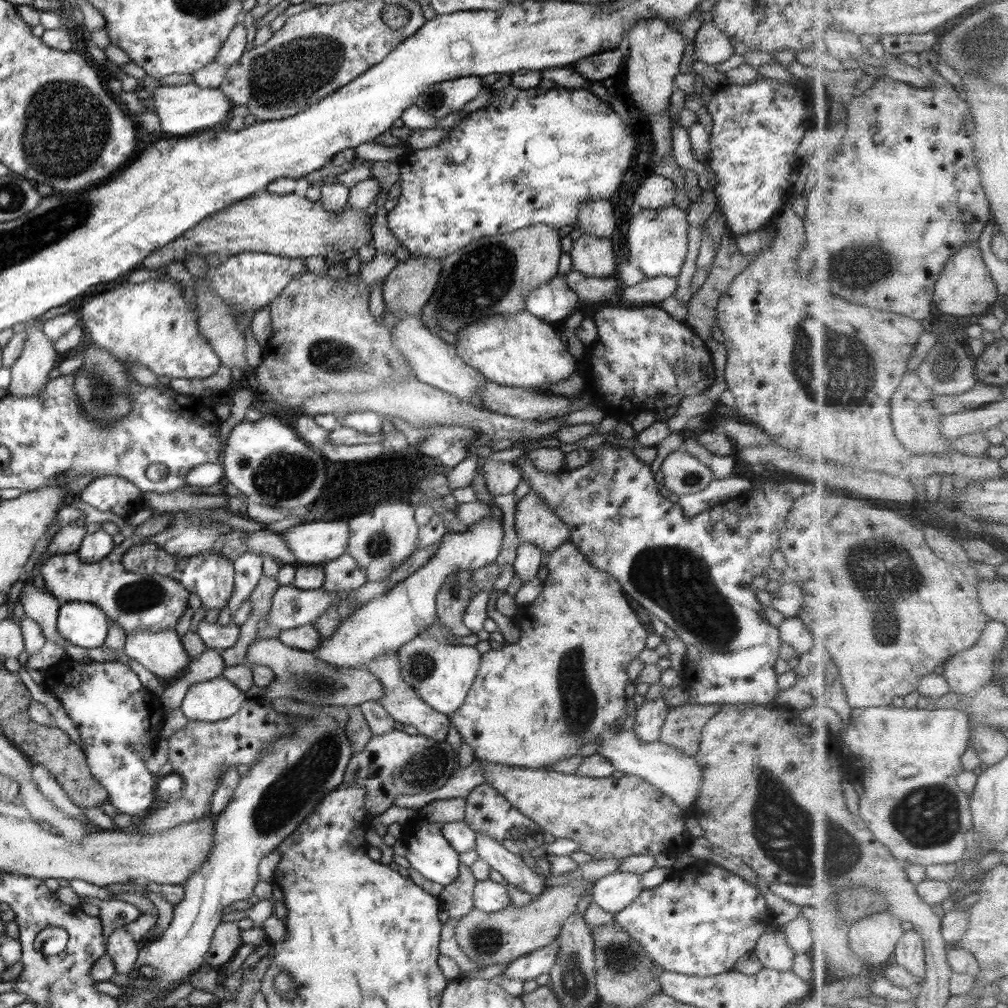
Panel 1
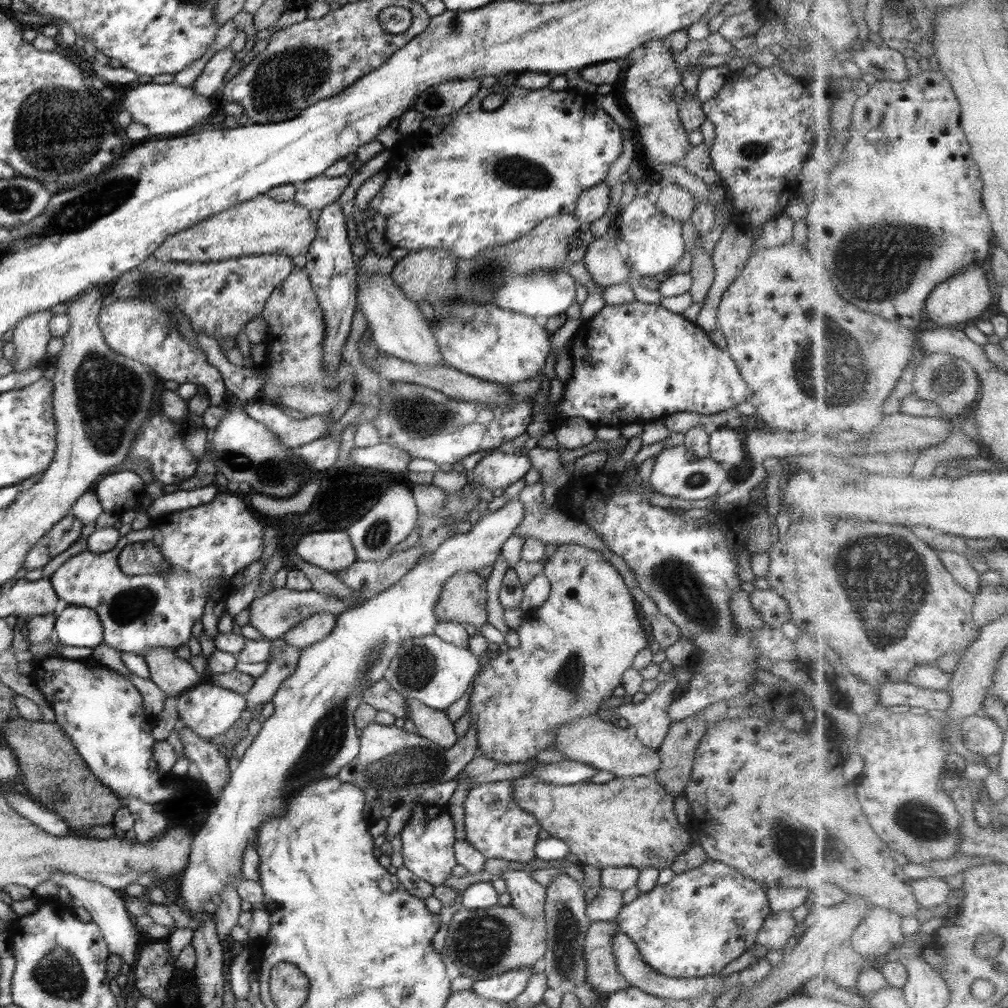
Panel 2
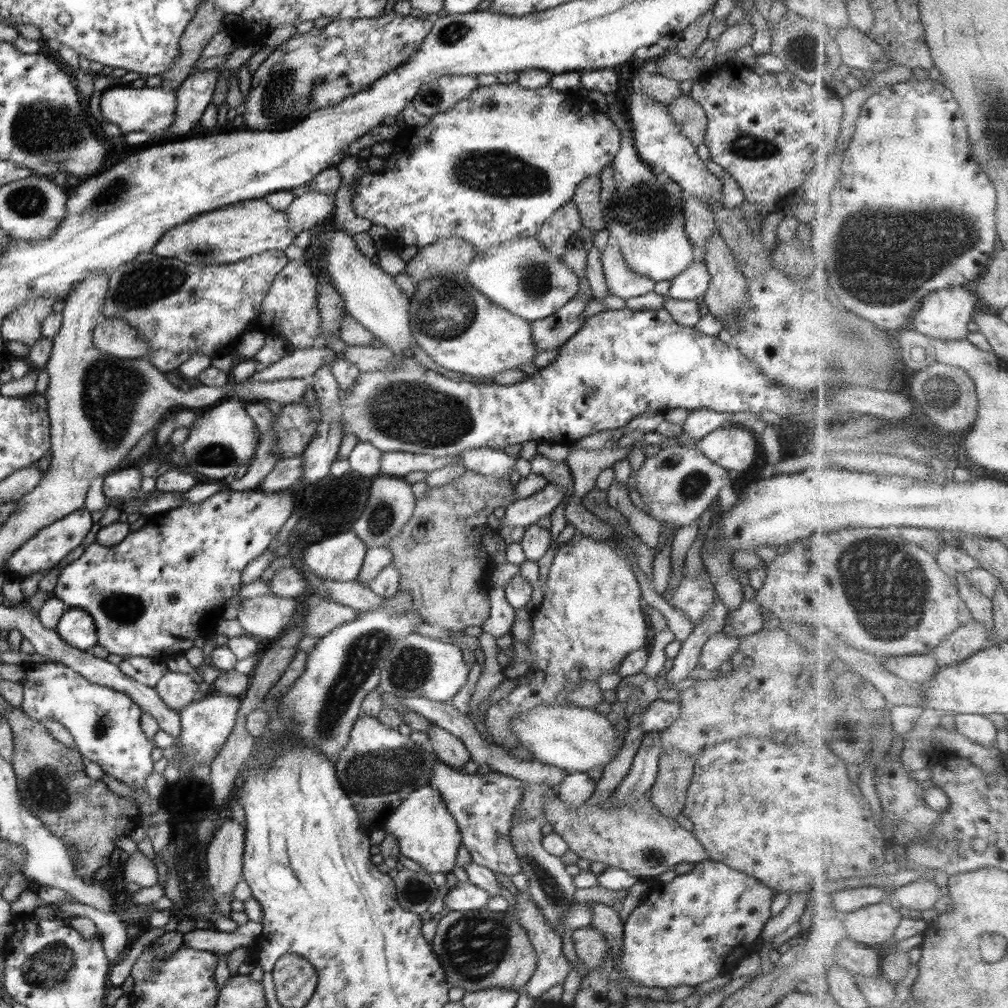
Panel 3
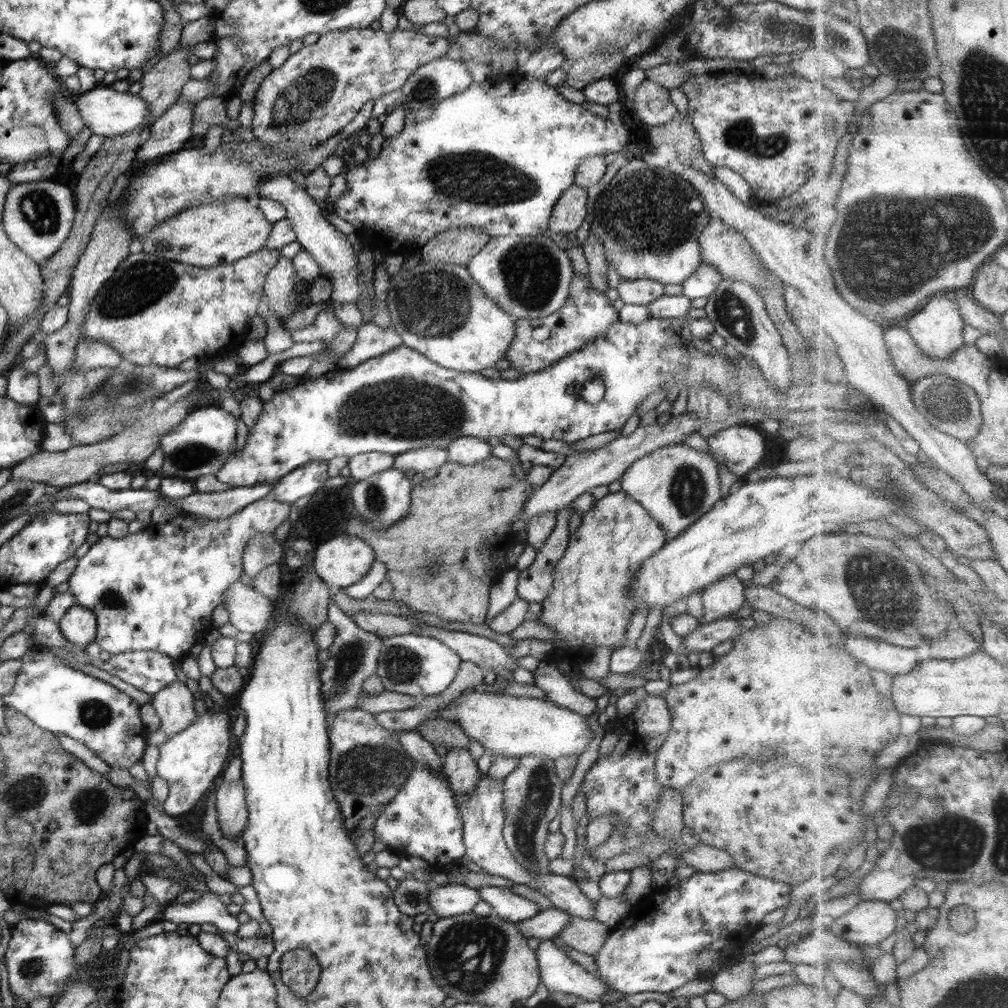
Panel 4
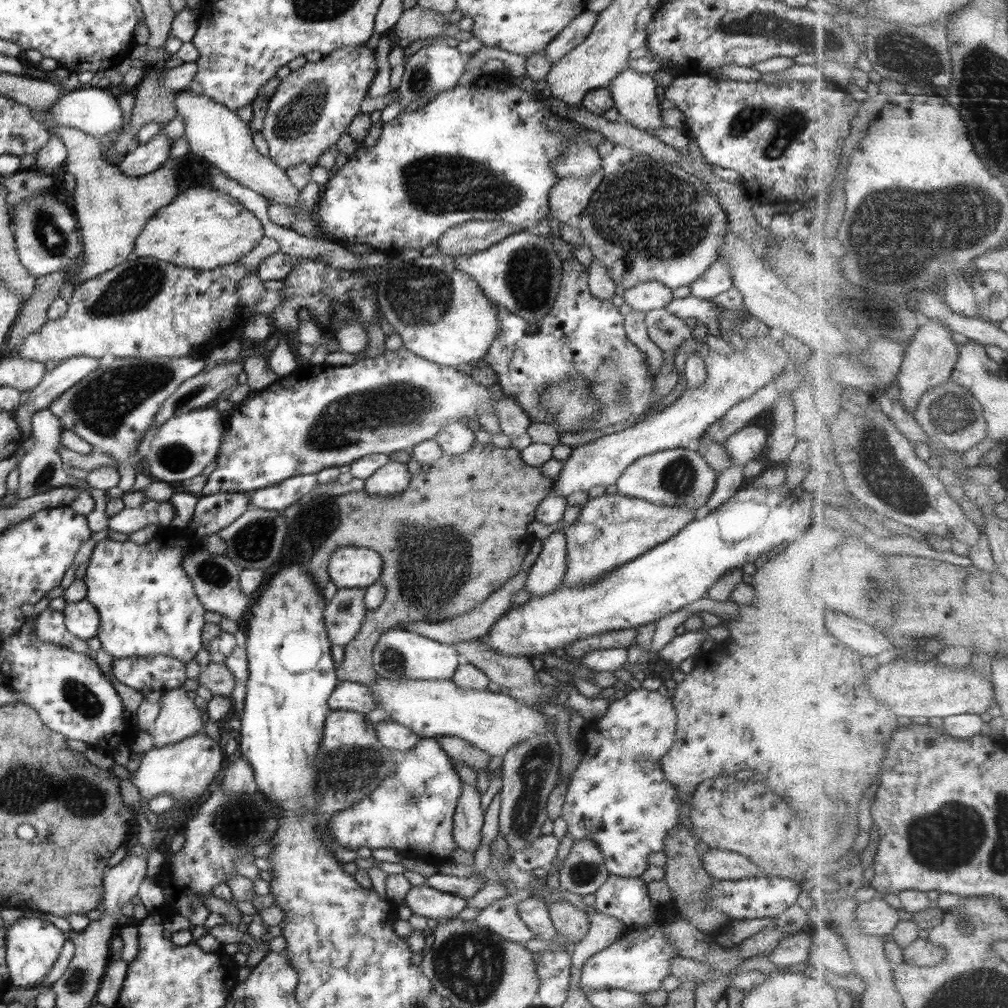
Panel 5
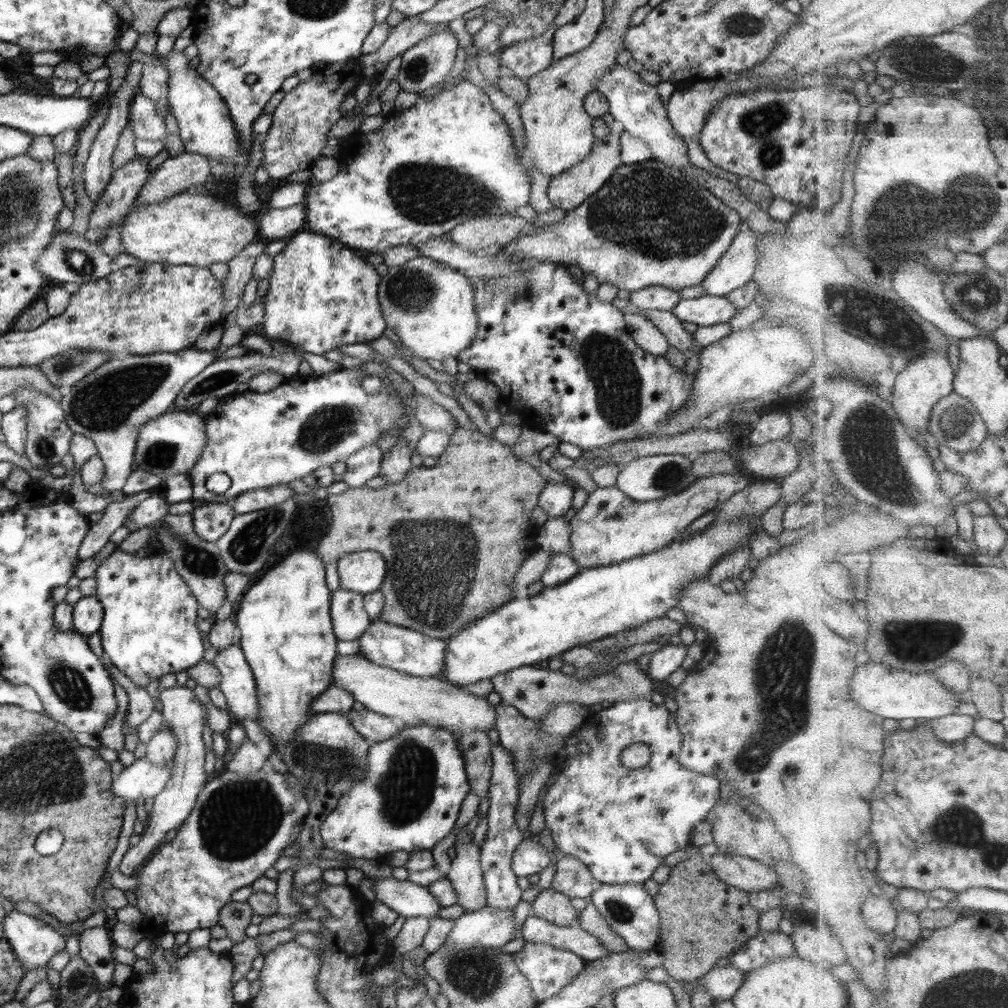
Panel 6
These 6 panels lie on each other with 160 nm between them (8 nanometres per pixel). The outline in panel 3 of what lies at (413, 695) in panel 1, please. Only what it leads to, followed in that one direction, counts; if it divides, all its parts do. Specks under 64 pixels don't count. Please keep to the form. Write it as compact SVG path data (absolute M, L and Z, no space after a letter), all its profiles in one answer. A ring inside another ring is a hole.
M432 723L427 735L437 758L444 764L464 773L461 769L462 765L471 760L466 745L457 736L450 734L437 724Z

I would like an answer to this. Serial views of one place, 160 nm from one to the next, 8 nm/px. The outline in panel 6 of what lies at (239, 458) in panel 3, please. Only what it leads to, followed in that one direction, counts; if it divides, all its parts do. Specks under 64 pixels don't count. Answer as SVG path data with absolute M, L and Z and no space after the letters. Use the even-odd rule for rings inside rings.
M167 411L140 427L135 450L135 468L159 476L163 481L173 474L188 474L206 446L205 417L189 411Z

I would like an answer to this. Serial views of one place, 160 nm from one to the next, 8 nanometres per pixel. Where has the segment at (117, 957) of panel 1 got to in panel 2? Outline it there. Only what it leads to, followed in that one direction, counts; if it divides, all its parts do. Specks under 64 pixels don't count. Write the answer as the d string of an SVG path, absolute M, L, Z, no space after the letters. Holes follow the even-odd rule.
M53 872L49 876L49 880L64 888L68 889L69 894L76 901L77 906L82 906L90 912L93 921L101 928L103 939L107 942L110 953L117 954L121 960L133 965L137 957L140 947L138 939L141 931L136 930L132 915L125 908L122 898L116 895L116 891L100 884L98 882L90 882L76 876L75 874L66 874L65 872Z

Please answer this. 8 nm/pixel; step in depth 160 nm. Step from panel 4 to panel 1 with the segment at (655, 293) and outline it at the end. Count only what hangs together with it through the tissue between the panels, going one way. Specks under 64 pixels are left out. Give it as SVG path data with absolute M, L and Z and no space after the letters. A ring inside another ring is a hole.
M583 234L573 242L569 256L574 269L591 277L608 277L617 269L610 238Z

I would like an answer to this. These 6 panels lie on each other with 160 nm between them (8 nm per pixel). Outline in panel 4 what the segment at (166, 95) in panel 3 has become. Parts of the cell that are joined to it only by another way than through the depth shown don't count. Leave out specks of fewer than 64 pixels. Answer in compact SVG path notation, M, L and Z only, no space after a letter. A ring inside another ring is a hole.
M99 84L97 88L75 97L75 103L79 110L84 124L90 128L93 134L112 137L118 134L126 134L132 130L143 129L143 125L148 121L149 108L144 99L129 92L118 92L111 86Z

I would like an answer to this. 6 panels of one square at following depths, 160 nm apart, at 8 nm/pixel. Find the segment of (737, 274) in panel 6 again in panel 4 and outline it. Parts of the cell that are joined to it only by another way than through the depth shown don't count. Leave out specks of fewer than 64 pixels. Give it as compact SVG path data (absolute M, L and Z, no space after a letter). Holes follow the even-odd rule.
M703 262L698 270L681 282L682 294L690 301L705 301L708 296L712 296L713 290L716 290L722 279L723 276L715 266Z

